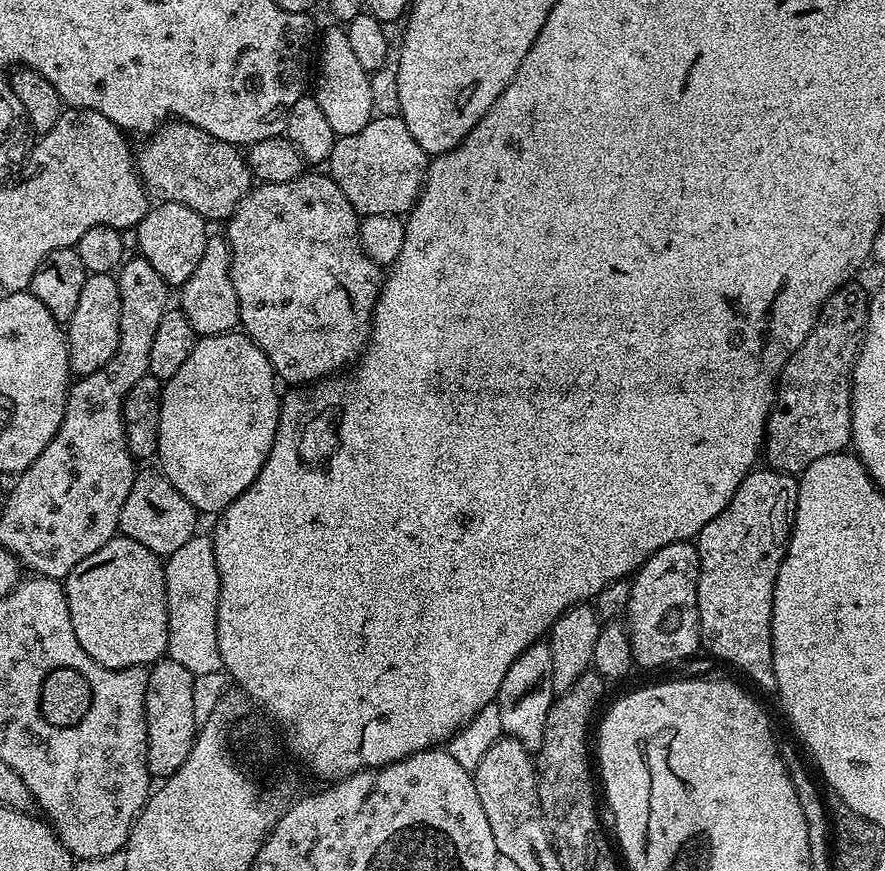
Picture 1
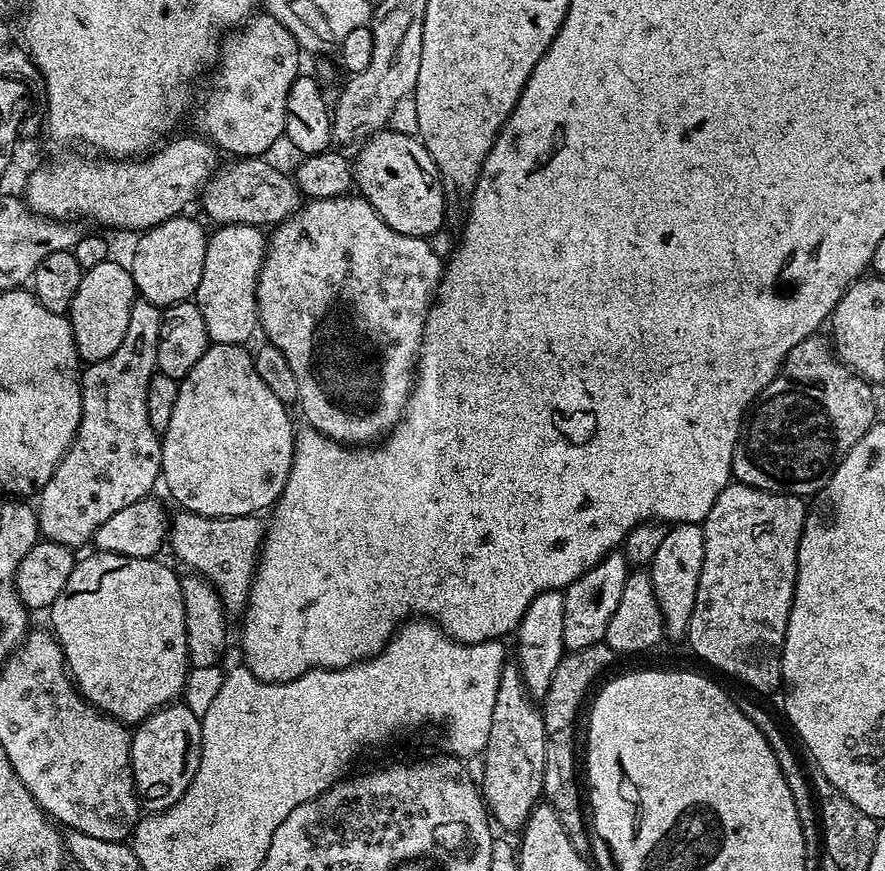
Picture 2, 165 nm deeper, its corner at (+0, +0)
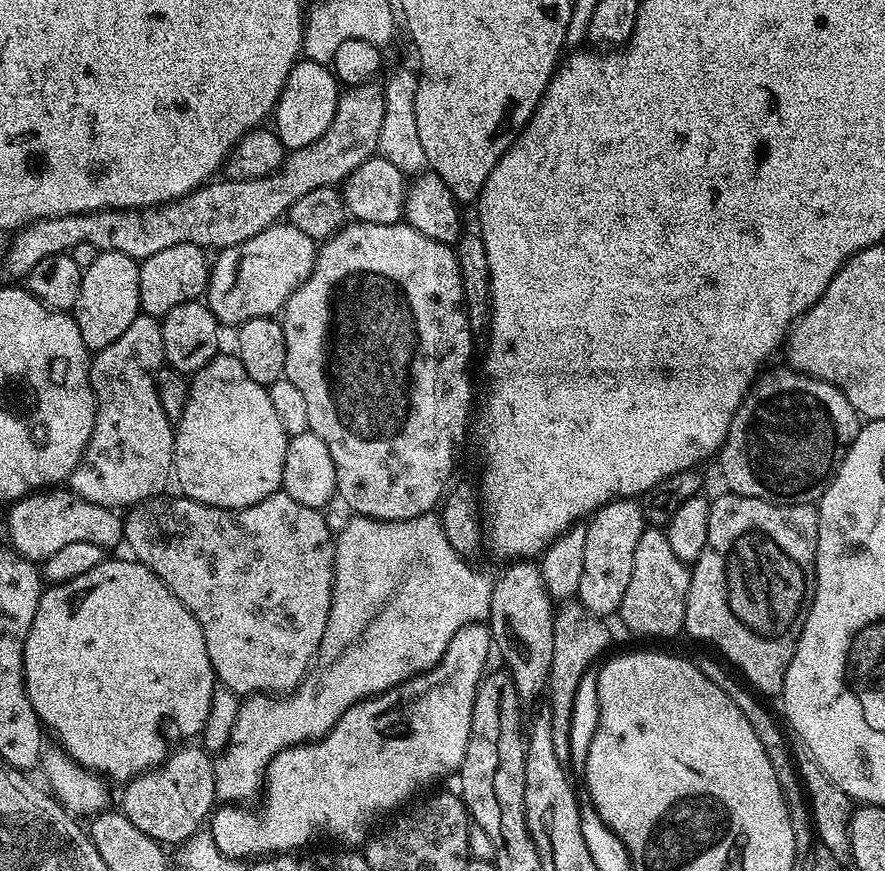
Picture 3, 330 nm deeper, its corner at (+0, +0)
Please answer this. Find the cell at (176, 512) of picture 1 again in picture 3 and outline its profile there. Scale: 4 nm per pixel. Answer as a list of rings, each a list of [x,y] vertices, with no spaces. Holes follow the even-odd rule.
[[[41,490],[15,502],[28,512],[28,516],[32,516],[32,520],[40,520],[40,524],[36,524],[36,536],[44,536],[44,540],[52,536],[52,544],[67,546],[69,542],[94,542],[94,546],[102,546],[106,550],[121,547],[124,538],[121,513],[86,502],[70,490]]]

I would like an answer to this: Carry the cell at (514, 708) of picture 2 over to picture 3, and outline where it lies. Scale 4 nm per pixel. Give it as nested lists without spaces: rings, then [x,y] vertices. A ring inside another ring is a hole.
[[[525,558],[509,563],[508,568],[492,584],[492,597],[490,598],[490,614],[486,621],[491,634],[492,643],[498,649],[498,656],[504,659],[503,667],[512,676],[516,692],[521,701],[528,702],[536,695],[545,691],[550,662],[554,658],[554,602],[549,596],[546,586],[542,582],[539,563]]]

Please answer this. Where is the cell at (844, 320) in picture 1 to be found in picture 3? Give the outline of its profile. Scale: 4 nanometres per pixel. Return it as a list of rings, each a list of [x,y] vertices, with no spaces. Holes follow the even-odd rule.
[[[791,366],[765,371],[744,397],[730,422],[724,447],[718,453],[720,476],[729,493],[770,500],[778,504],[815,505],[839,468],[862,427],[862,417],[829,380],[819,380]]]

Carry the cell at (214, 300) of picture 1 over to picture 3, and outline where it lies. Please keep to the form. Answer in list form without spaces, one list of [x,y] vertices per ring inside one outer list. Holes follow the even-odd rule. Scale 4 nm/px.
[[[277,222],[254,234],[254,238],[246,238],[246,242],[238,242],[238,246],[219,249],[215,253],[208,274],[208,291],[206,303],[220,321],[221,325],[239,326],[250,319],[275,317],[284,307],[284,303],[294,294],[294,290],[302,282],[306,282],[308,275],[314,270],[314,262],[318,251],[317,241],[310,238],[310,234],[302,234],[298,226],[291,222]]]

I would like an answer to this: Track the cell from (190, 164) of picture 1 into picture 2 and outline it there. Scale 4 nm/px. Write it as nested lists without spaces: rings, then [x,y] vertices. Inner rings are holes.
[[[236,158],[233,164],[221,163],[213,176],[205,184],[198,204],[213,220],[213,225],[249,224],[255,228],[275,226],[294,215],[302,207],[300,187],[295,179],[279,172],[264,158]]]

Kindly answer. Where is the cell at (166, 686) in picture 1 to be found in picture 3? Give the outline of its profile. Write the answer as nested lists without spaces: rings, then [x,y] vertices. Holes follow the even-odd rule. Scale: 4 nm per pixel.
[[[180,746],[172,751],[157,768],[145,772],[135,780],[127,781],[123,788],[124,797],[121,798],[119,807],[124,816],[130,818],[130,822],[134,822],[134,826],[138,826],[138,830],[142,830],[142,834],[154,838],[160,844],[179,846],[201,831],[214,811],[214,805],[217,803],[216,765],[213,757],[203,747]]]

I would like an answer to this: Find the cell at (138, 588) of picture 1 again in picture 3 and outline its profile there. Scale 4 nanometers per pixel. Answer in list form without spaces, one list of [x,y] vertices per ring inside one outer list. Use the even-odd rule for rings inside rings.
[[[106,558],[98,566],[94,566],[94,570],[86,570],[86,574],[78,574],[78,578],[70,578],[70,582],[45,587],[41,591],[38,610],[34,614],[34,622],[30,626],[24,647],[24,689],[41,725],[49,733],[52,731],[56,735],[55,743],[64,749],[69,758],[112,782],[135,780],[162,764],[177,746],[195,741],[206,726],[211,698],[218,685],[216,671],[210,666],[210,654],[206,654],[206,638],[202,638],[202,626],[198,626],[194,614],[190,614],[190,610],[186,610],[186,606],[182,606],[182,602],[178,602],[172,591],[144,564],[139,564],[135,558],[127,559]]]

